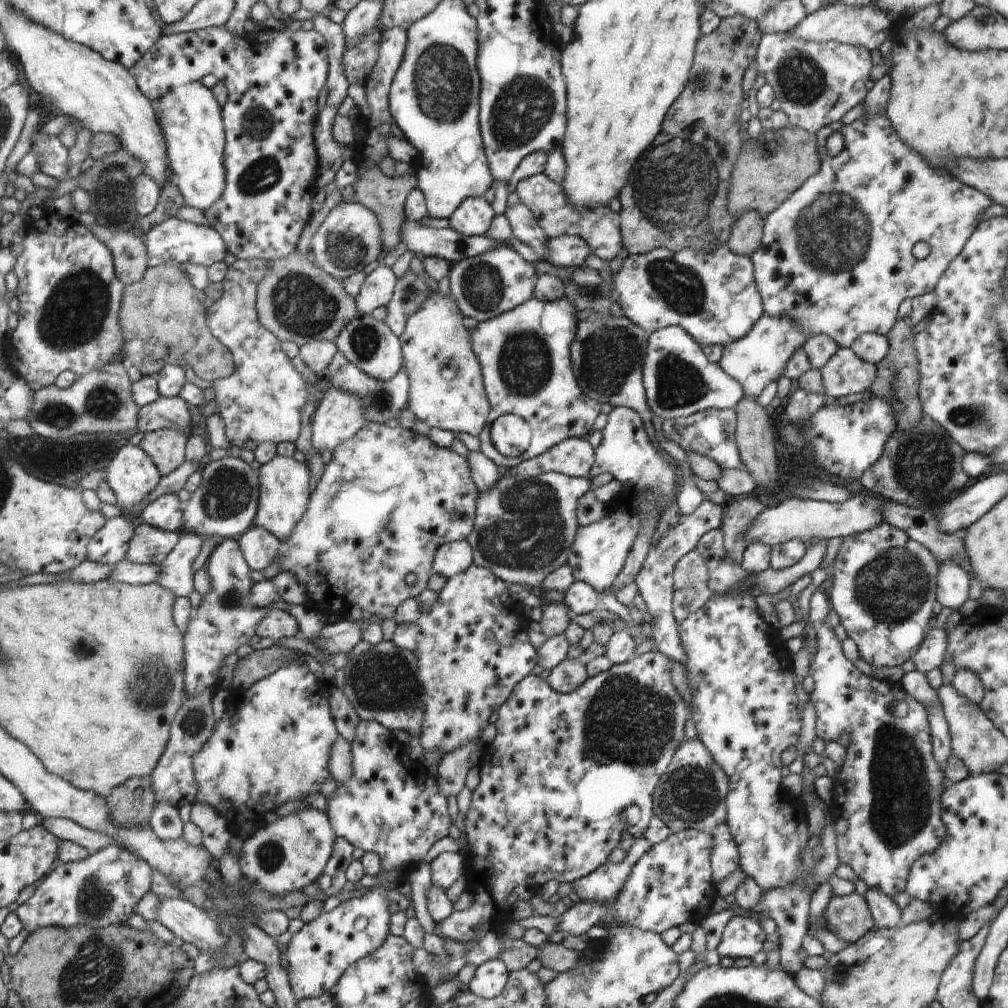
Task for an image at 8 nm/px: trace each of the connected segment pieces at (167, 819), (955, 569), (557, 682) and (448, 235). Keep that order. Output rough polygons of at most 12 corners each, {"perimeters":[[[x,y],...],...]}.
{"perimeters":[[[155,801],[149,825],[160,840],[181,838],[179,808]],[[942,561],[938,602],[960,608],[968,599],[968,569]],[[566,657],[547,677],[559,693],[571,693],[589,676],[579,659]],[[405,220],[401,241],[416,256],[451,264],[498,247],[487,234],[468,236]]]}

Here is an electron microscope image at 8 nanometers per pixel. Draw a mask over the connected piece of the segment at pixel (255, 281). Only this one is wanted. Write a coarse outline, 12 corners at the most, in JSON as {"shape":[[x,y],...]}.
{"shape":[[236,259],[207,327],[234,372],[208,382],[228,442],[294,443],[306,384],[257,314],[270,262]]}

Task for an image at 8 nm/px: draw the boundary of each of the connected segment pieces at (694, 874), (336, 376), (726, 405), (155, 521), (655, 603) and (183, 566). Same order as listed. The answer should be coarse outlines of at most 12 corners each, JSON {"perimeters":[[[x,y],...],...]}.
{"perimeters":[[[670,833],[606,905],[574,903],[556,931],[614,921],[660,934],[716,898],[714,838]],[[336,351],[324,373],[334,388],[358,395],[370,422],[407,408],[406,370],[381,381]],[[681,326],[648,335],[643,385],[670,420],[734,409],[741,383]],[[177,494],[147,504],[136,521],[169,531],[183,530]],[[704,499],[651,545],[633,578],[656,650],[683,665],[673,617],[676,563],[724,524]],[[183,532],[157,582],[177,597],[194,592],[190,568],[204,536]]]}

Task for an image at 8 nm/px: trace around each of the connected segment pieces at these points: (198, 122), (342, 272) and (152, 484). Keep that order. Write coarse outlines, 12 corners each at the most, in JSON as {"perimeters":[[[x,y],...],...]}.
{"perimeters":[[[200,82],[158,99],[185,204],[224,190],[221,106]],[[339,203],[311,238],[312,262],[341,281],[382,252],[379,221]],[[128,443],[106,468],[122,514],[157,488],[160,471]]]}

